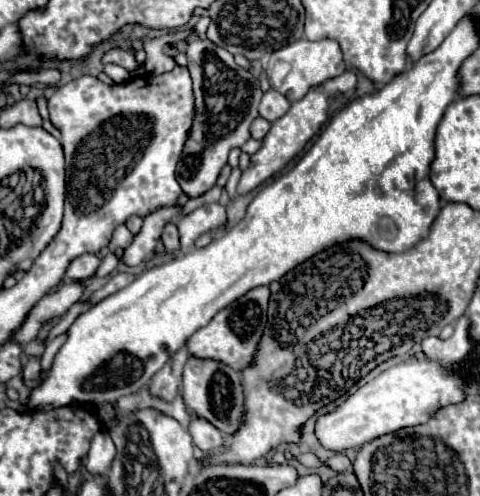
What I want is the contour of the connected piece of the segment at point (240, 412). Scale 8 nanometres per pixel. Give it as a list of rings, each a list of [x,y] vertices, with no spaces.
[[[188,358],[184,366],[184,382],[182,382],[182,398],[190,416],[208,420],[214,428],[218,428],[224,436],[234,436],[238,428],[244,424],[246,416],[246,390],[240,374],[232,368],[214,362],[214,360],[196,360]]]

